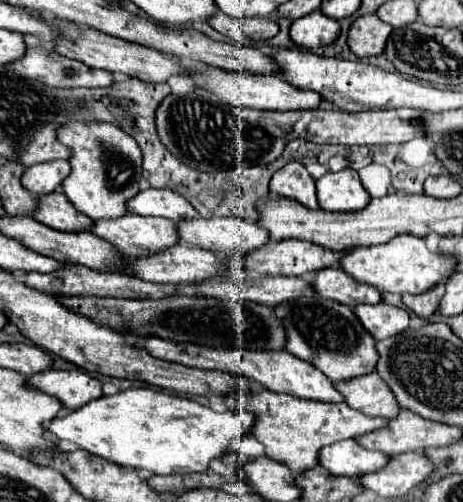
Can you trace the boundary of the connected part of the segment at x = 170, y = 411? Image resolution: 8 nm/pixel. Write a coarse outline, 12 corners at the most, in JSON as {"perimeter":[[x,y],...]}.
{"perimeter":[[154,389],[50,423],[122,467],[206,471],[252,425]]}

